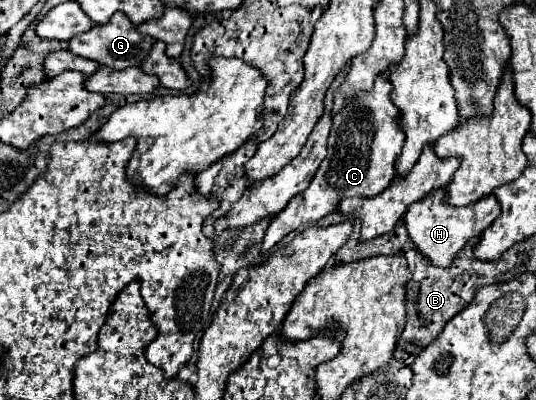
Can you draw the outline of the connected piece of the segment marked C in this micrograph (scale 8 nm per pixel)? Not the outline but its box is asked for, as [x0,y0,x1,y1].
[263,75,403,247]

